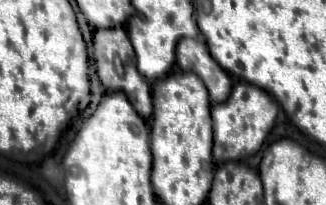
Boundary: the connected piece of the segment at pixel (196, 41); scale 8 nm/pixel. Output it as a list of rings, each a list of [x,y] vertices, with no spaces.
[[[185,38],[177,44],[177,66],[185,72],[195,72],[207,86],[211,102],[217,104],[225,100],[231,92],[231,76],[211,58],[205,40],[201,38]]]

